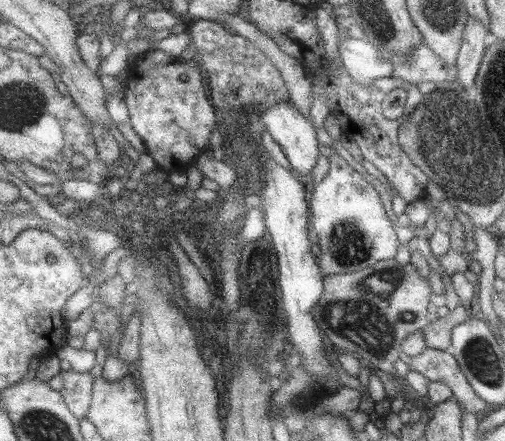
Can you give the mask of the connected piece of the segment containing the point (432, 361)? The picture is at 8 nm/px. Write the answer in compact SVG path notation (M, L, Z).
M426 347L413 357L401 352L399 359L408 365L409 370L419 372L429 381L445 384L451 390L452 398L466 412L477 416L488 413L489 404L475 395L456 359L446 351Z

